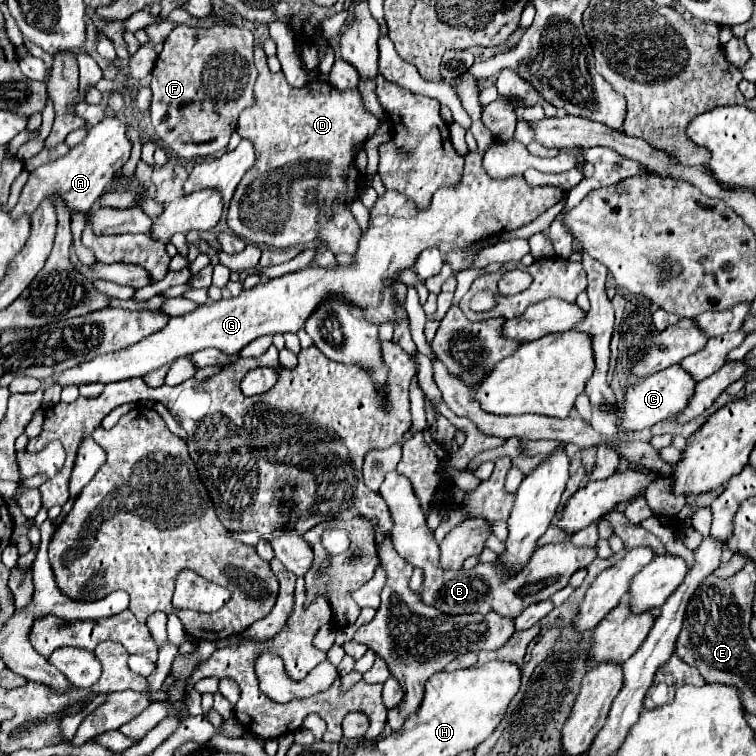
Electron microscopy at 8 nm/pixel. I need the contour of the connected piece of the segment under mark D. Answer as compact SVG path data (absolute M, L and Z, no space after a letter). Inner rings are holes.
M254 43L254 61L256 61L256 69L258 69L258 79L256 79L256 87L254 87L256 105L242 111L236 131L242 139L248 139L254 145L256 163L248 169L248 173L236 187L236 195L232 197L232 203L228 205L226 225L240 239L258 243L262 247L286 249L286 247L308 245L316 239L324 239L332 253L352 255L352 251L356 251L356 231L348 233L346 229L356 229L358 223L350 213L350 203L358 195L362 195L362 191L366 189L364 177L358 175L358 171L354 167L352 149L356 143L364 143L378 129L380 121L362 107L358 89L338 91L326 79L322 79L324 77L322 73L318 73L314 79L310 79L302 89L294 89L288 85L284 73L272 73L268 69L266 53L260 43ZM308 189L318 191L316 203L312 207L304 207L304 195L308 193ZM320 199L324 199L322 209L318 207ZM328 209L336 211L334 219L326 217Z

